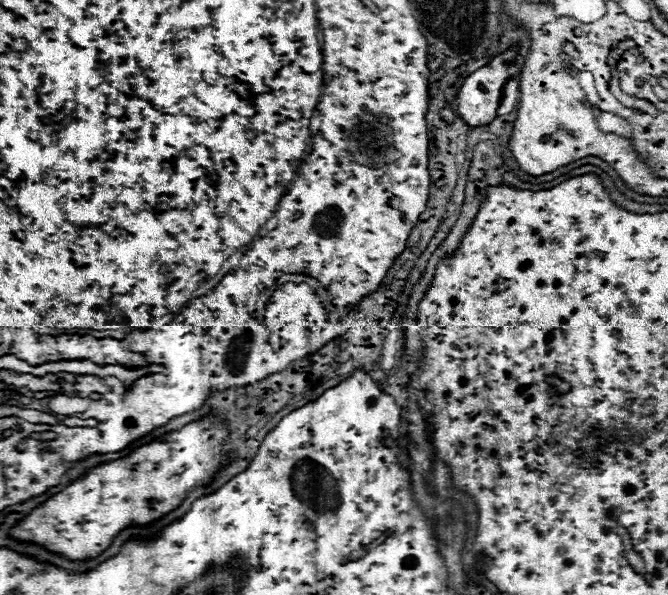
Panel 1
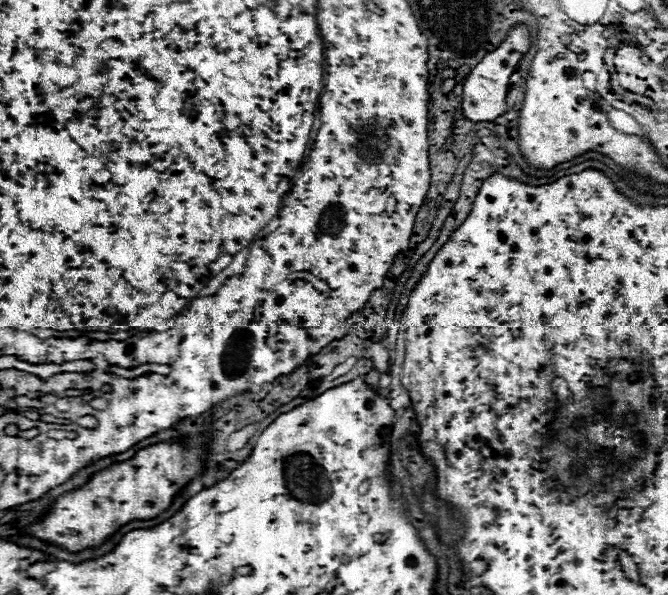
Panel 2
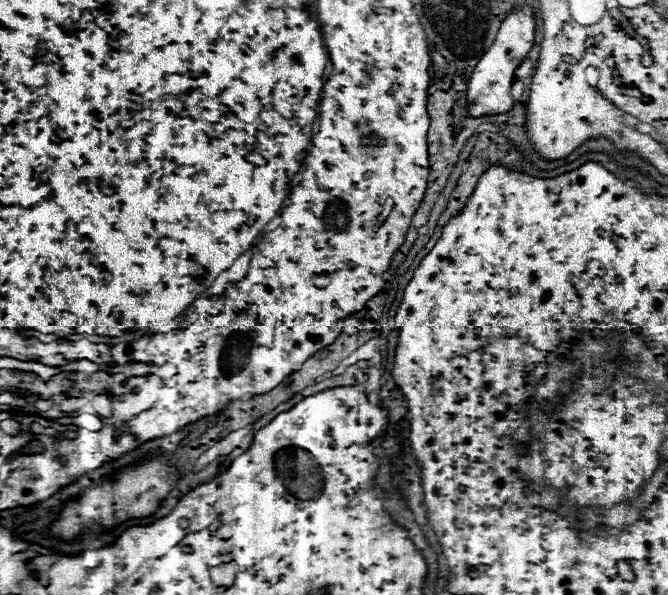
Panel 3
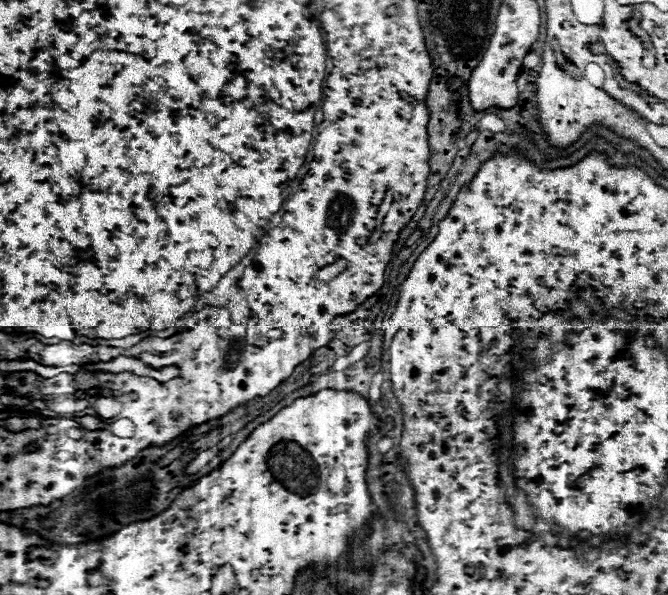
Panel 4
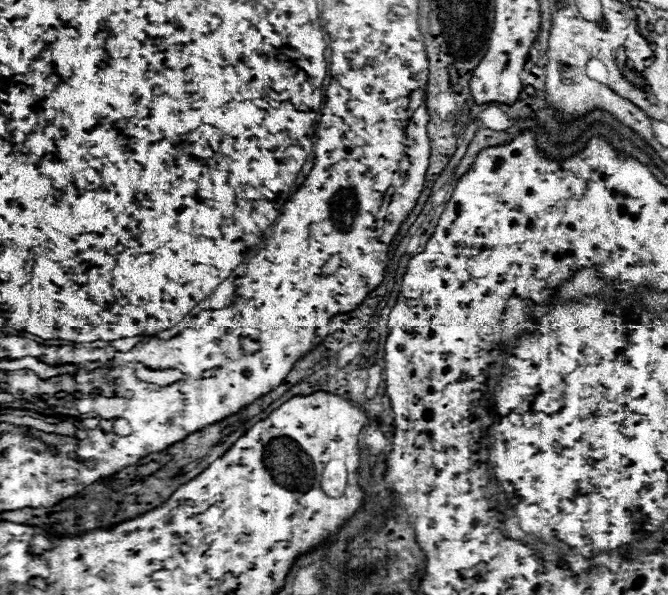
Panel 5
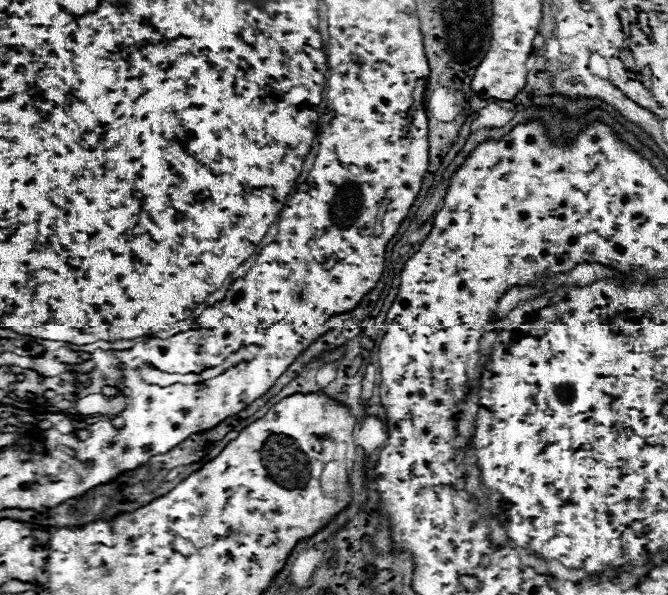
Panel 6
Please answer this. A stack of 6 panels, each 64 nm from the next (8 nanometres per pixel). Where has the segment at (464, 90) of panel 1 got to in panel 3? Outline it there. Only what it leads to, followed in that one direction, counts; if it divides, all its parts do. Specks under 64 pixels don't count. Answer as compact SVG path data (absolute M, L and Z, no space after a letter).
M516 8L512 14L506 16L506 20L500 26L500 32L496 36L496 42L488 48L488 52L480 58L476 64L468 88L466 88L466 100L468 100L468 114L472 118L480 116L492 116L492 114L504 114L512 110L512 82L514 82L514 70L522 64L526 54L530 52L534 44L534 16L530 8Z

